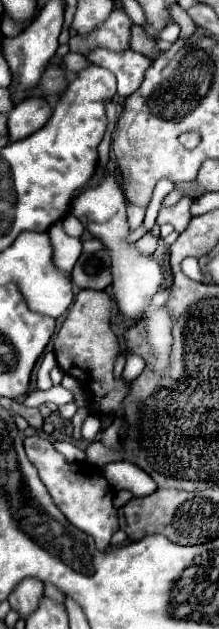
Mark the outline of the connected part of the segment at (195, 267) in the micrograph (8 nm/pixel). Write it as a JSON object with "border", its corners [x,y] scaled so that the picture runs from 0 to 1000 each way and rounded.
{"border":[[[854,409],[854,412],[826,418],[826,428],[836,428],[836,434],[845,434],[863,444],[927,447],[927,431],[918,431],[918,424],[909,424],[909,418],[900,418],[890,409]]]}

